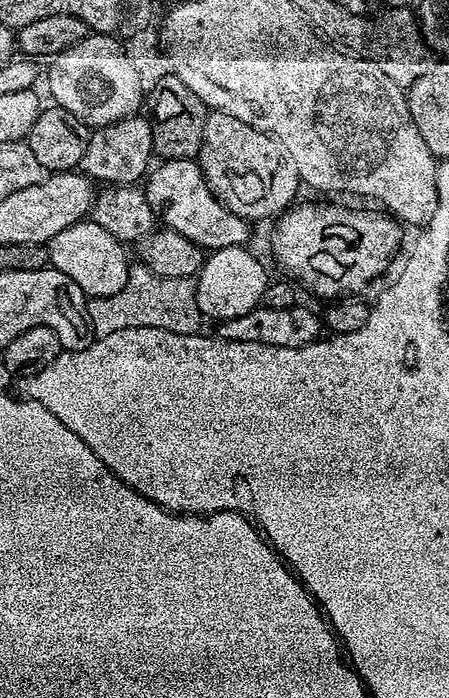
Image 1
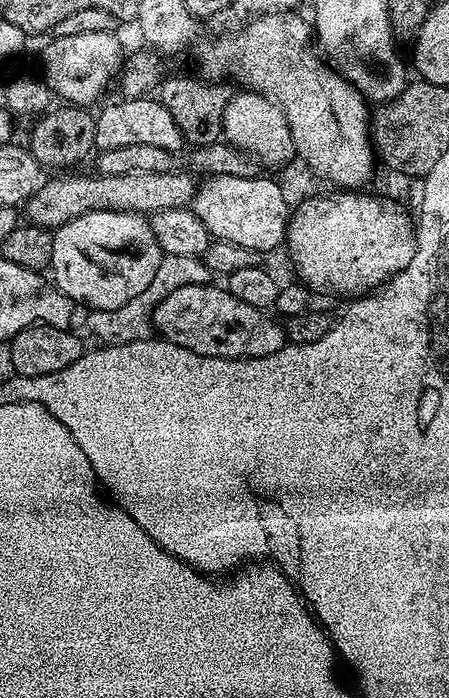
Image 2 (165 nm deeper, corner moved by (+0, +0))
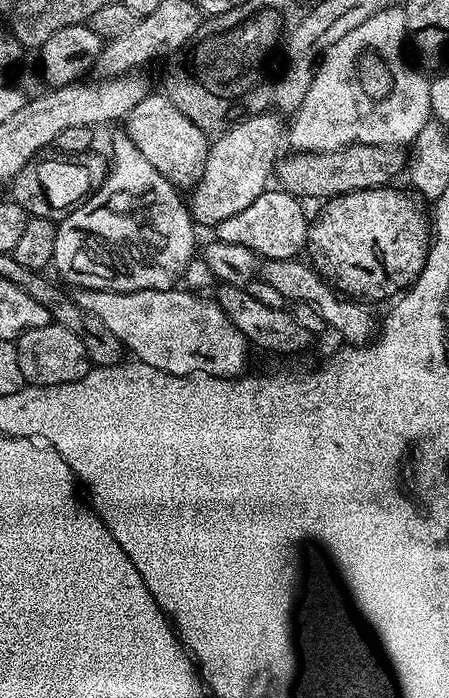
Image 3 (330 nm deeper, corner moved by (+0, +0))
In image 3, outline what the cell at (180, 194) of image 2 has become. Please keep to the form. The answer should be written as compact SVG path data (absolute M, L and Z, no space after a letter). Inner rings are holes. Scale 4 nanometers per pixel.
M267 111L260 112L257 116L245 116L223 129L211 141L202 178L190 192L190 211L197 225L221 224L226 218L238 214L238 210L250 206L254 198L269 191L268 179L273 179L274 169L281 155L280 143L283 145L286 140L285 121L272 115L271 111Z

